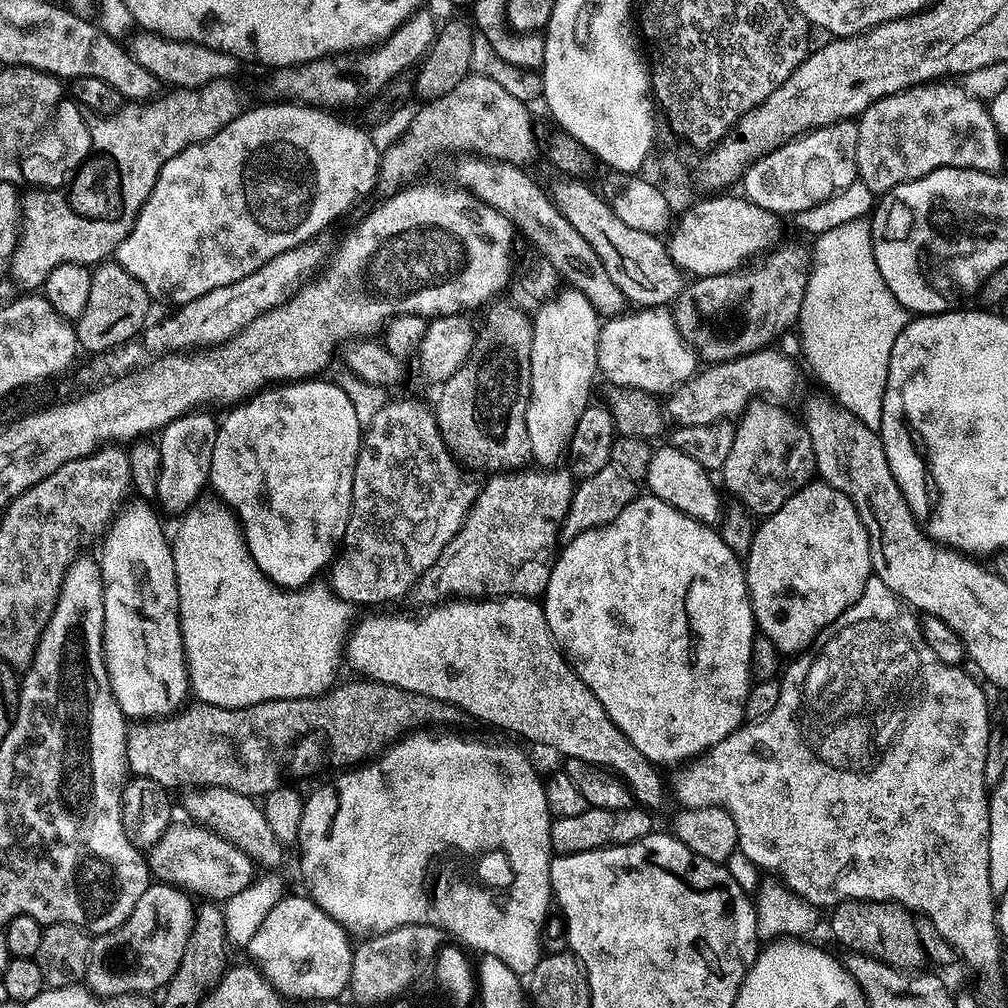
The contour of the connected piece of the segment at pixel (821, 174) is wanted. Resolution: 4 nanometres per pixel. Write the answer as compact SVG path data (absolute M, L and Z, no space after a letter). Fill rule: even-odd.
M855 119L839 120L824 128L815 128L797 136L789 144L775 148L761 160L755 160L742 181L743 195L764 210L770 210L787 218L791 212L803 214L823 200L830 199L858 180L856 155L858 154L858 130Z

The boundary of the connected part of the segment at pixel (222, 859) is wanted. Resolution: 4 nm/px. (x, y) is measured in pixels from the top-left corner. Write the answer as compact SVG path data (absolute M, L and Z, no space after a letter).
M173 822L158 838L152 848L147 849L149 873L159 883L172 884L189 894L195 894L208 902L223 902L239 896L254 879L254 861L236 844L231 844L217 832L195 822Z

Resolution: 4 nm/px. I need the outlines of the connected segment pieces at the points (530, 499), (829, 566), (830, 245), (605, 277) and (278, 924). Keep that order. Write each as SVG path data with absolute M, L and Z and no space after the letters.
M516 470L511 474L496 474L485 488L481 487L462 526L444 547L439 558L421 573L412 585L411 598L423 606L435 606L449 598L495 598L497 596L539 597L550 582L552 566L558 555L560 525L568 516L574 491L571 471Z
M823 482L808 484L802 490L795 492L777 512L771 512L769 516L763 517L755 525L752 534L752 545L746 553L746 575L748 577L748 601L752 604L752 618L759 635L770 638L770 642L776 647L776 651L781 654L787 654L787 652L799 654L811 649L812 643L816 641L821 630L828 628L851 604L858 602L858 598L864 592L866 582L873 574L866 526L862 526L862 518L858 518L858 510L854 510L854 502L850 502L850 498L846 498L846 494L842 494L842 490L838 490L829 484Z
M867 219L823 229L810 252L806 294L798 321L800 348L827 391L866 426L879 429L882 398L890 370L890 350L907 326L910 313L891 293L875 258L872 225Z
M460 158L456 164L455 183L467 188L478 199L486 201L490 206L503 213L513 225L524 234L525 238L537 248L539 255L565 281L568 280L575 291L586 294L599 312L601 317L611 318L619 316L625 311L625 296L606 272L606 266L602 266L602 258L594 252L594 246L570 226L556 205L552 203L551 195L544 192L524 173L525 169L519 164L506 164L503 160L490 160L487 158Z
M304 894L281 896L274 910L262 918L262 926L258 926L254 938L250 938L246 946L246 952L252 955L251 963L281 996L289 1001L309 1002L334 1000L343 997L343 992L345 995L353 951L350 933Z

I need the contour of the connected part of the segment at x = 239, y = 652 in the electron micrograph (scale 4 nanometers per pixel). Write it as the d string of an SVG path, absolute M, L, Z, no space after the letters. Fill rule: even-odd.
M219 498L212 500L197 499L191 508L183 513L180 525L176 528L176 540L171 541L174 558L174 574L178 586L177 606L179 613L181 642L183 644L184 663L187 665L188 682L193 693L197 692L199 703L213 704L223 708L245 708L263 700L306 700L313 696L323 696L337 683L336 667L342 664L346 652L346 641L353 627L353 605L343 597L337 596L327 583L309 582L299 588L285 588L274 583L272 579L254 562L244 541L244 529L241 528L235 512Z

